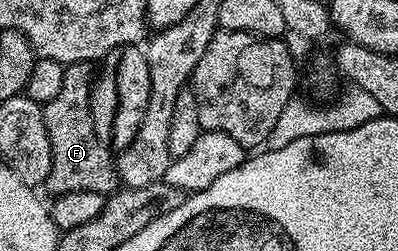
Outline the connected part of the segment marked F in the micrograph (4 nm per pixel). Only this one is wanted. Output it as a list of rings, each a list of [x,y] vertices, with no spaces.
[[[67,63],[64,68],[62,90],[56,98],[43,103],[46,132],[50,132],[56,194],[85,190],[107,196],[118,186],[113,151],[105,146],[102,140],[98,140],[98,132],[94,132],[94,120],[90,112],[93,81],[94,70],[89,63]]]

